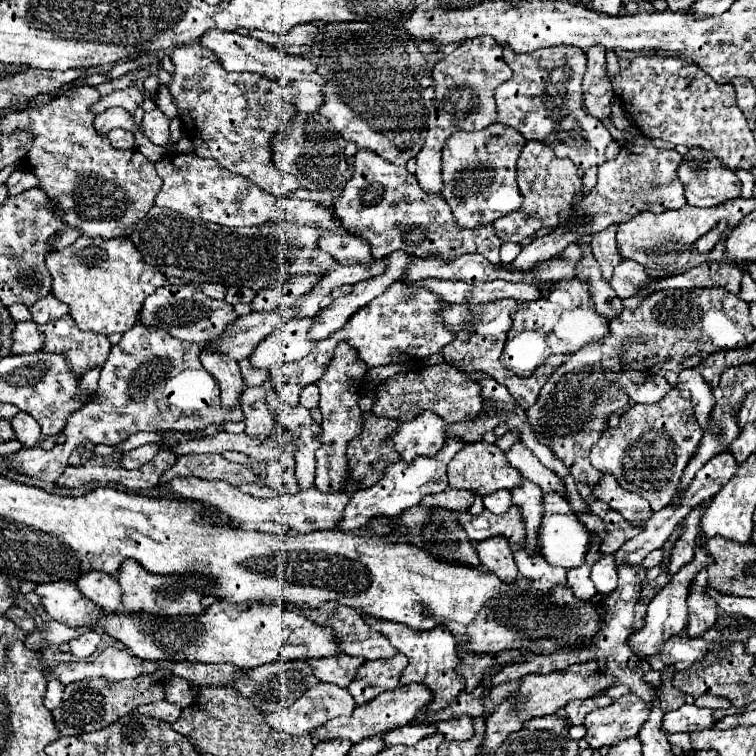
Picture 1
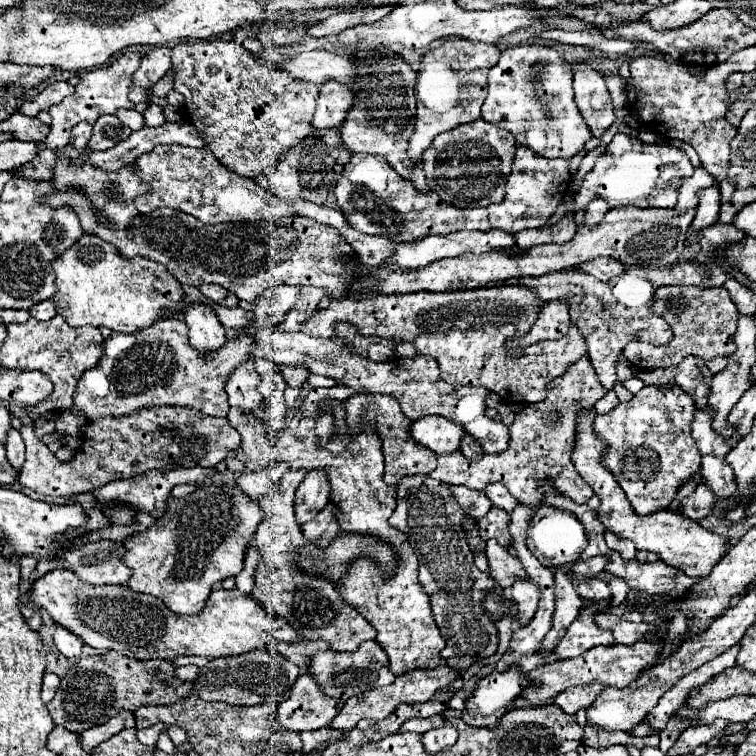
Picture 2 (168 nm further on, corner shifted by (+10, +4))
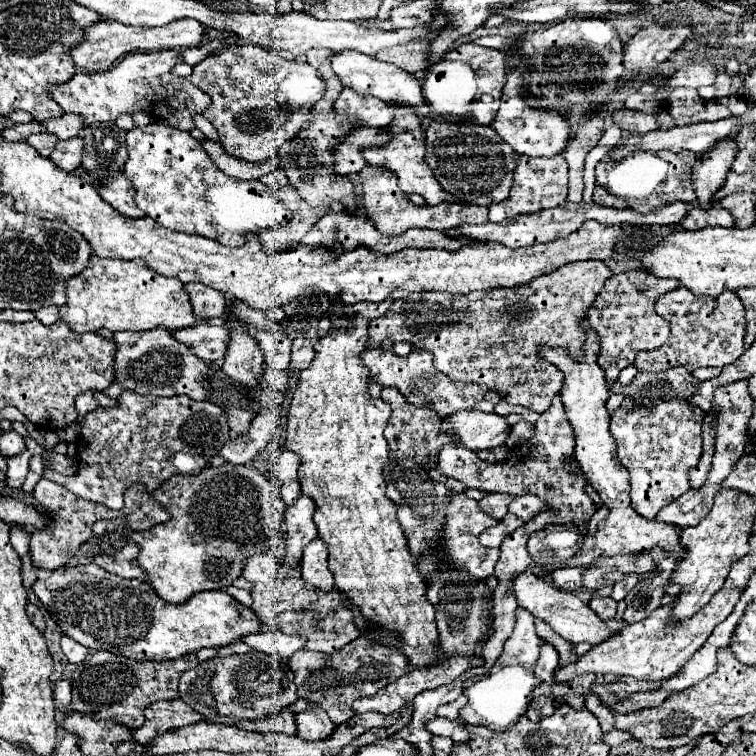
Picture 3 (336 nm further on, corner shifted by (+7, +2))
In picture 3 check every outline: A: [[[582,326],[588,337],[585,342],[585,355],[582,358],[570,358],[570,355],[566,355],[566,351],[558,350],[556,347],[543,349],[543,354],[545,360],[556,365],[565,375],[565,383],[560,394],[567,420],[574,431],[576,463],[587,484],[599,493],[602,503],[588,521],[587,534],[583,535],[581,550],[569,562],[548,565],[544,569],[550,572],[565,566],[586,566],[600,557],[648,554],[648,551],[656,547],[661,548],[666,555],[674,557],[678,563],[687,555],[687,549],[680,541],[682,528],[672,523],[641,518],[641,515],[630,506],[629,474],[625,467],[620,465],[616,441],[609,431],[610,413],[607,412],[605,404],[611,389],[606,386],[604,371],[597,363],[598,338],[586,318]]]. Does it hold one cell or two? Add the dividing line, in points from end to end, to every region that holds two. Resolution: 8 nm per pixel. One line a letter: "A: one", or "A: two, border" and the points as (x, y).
A: one

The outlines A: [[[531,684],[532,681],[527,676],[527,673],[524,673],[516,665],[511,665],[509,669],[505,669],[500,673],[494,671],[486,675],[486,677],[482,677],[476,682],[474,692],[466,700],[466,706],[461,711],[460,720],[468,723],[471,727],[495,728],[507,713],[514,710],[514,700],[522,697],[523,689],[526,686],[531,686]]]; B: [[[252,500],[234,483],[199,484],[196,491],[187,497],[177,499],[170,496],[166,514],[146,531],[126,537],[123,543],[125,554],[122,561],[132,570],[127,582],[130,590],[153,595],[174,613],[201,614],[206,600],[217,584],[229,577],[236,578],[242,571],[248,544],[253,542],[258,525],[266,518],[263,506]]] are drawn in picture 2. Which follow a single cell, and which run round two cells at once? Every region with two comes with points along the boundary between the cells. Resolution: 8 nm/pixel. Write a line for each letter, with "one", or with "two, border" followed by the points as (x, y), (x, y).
A: one
B: one

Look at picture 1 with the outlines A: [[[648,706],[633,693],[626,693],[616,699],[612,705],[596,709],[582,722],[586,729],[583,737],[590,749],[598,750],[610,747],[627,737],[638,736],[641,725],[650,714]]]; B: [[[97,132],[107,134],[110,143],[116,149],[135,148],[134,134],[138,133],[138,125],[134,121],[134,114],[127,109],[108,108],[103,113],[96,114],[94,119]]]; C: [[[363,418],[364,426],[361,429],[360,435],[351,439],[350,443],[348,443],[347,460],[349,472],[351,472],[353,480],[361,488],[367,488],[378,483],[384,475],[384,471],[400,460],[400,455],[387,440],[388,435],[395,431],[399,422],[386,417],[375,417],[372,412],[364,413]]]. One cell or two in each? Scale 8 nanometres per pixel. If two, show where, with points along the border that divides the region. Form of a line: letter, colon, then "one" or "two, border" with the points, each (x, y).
A: one
B: two, border (106, 133), (112, 128), (119, 127), (129, 130), (133, 134)
C: one

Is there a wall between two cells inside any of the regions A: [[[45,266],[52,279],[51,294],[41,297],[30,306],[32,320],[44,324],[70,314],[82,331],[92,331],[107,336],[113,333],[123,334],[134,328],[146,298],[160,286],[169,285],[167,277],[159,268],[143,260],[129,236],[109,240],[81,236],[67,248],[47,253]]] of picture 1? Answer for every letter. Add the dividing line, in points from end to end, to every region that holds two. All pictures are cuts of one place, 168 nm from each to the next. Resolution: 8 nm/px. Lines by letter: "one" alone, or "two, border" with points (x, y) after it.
A: two, border (50, 294), (61, 300), (67, 306), (69, 313)

